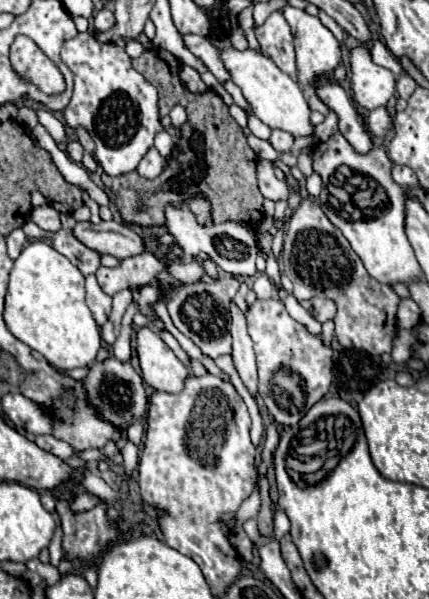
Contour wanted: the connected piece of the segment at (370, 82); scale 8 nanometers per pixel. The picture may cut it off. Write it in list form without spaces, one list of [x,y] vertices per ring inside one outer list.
[[[359,44],[349,54],[351,88],[359,106],[373,110],[385,106],[395,96],[395,76],[391,70],[377,66],[371,60],[369,48]]]

